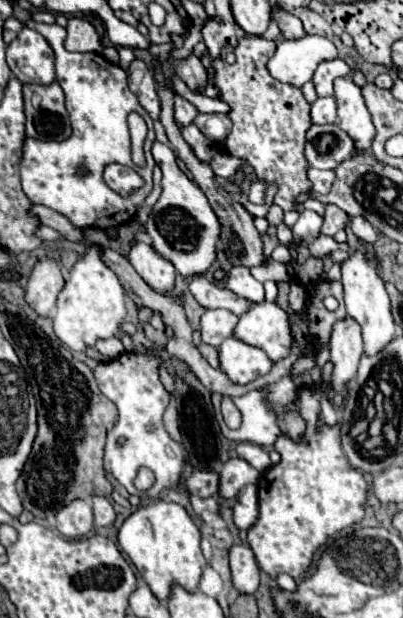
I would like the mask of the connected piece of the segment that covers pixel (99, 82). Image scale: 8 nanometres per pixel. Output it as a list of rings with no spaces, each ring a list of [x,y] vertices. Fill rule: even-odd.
[[[29,18],[25,26],[43,34],[45,40],[51,44],[53,52],[55,52],[57,82],[61,84],[61,88],[65,92],[65,104],[67,104],[67,110],[71,112],[71,128],[73,128],[71,136],[63,142],[45,142],[45,140],[35,140],[35,138],[25,138],[23,158],[21,158],[21,186],[23,186],[25,196],[33,204],[43,204],[43,206],[63,214],[75,228],[109,228],[109,226],[117,228],[125,222],[131,222],[135,218],[139,206],[145,202],[145,198],[149,196],[149,192],[153,188],[153,166],[155,166],[155,160],[151,156],[151,144],[155,142],[153,120],[147,116],[147,112],[143,112],[143,106],[139,104],[137,96],[129,90],[127,72],[121,66],[105,60],[101,54],[67,52],[65,46],[63,46],[65,28],[59,26],[59,24],[41,24],[41,22],[35,22],[33,18]],[[129,112],[139,112],[149,126],[149,134],[145,138],[145,160],[147,160],[147,164],[143,168],[137,168],[131,160],[131,134],[129,134],[129,126],[127,126]],[[111,162],[119,162],[119,164],[127,164],[127,166],[135,168],[145,180],[143,188],[135,190],[129,198],[121,198],[111,188],[105,188],[103,168]]]

